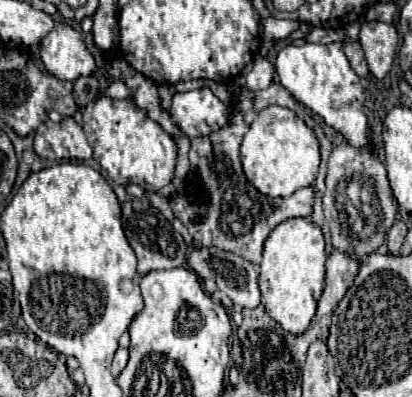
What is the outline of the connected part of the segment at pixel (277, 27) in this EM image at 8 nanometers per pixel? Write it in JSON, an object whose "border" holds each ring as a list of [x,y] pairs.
{"border":[[[267,17],[261,23],[261,33],[263,37],[271,37],[275,41],[287,39],[293,31],[299,29],[299,22],[291,21],[291,19],[275,19],[275,17]]]}

